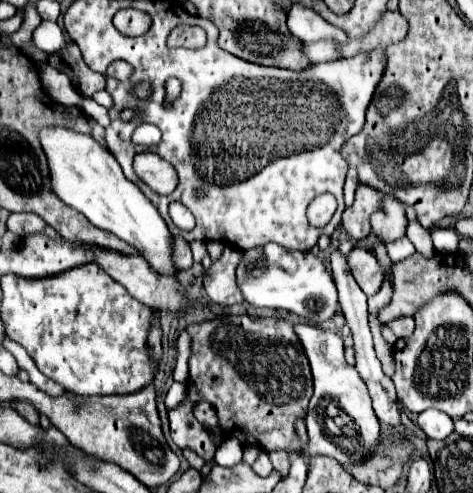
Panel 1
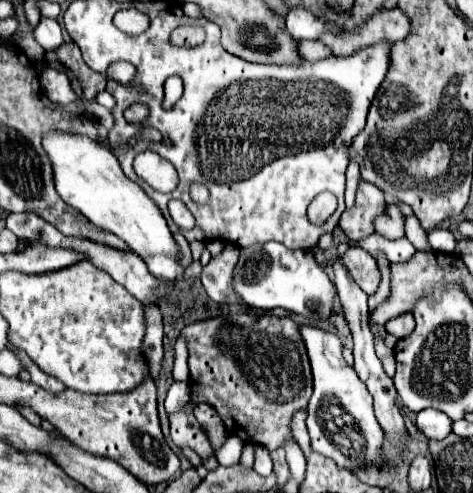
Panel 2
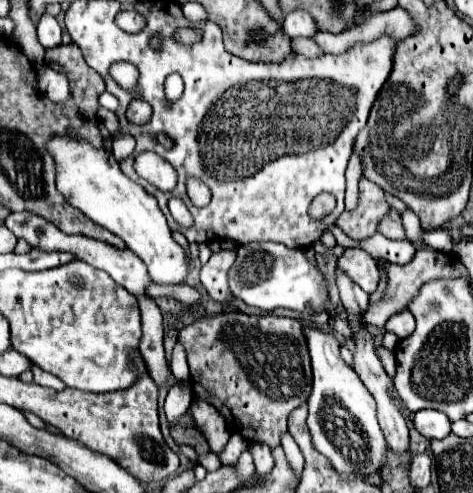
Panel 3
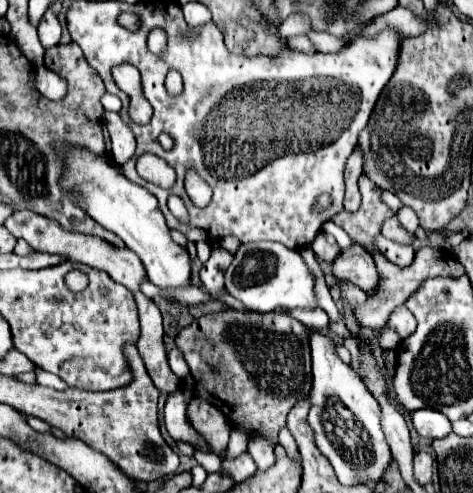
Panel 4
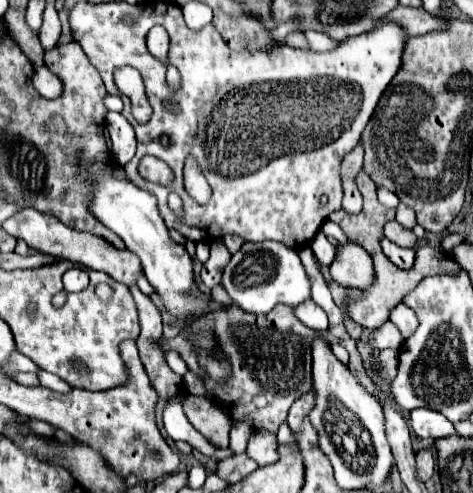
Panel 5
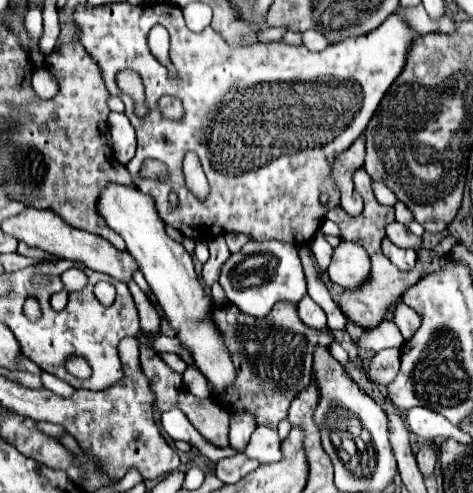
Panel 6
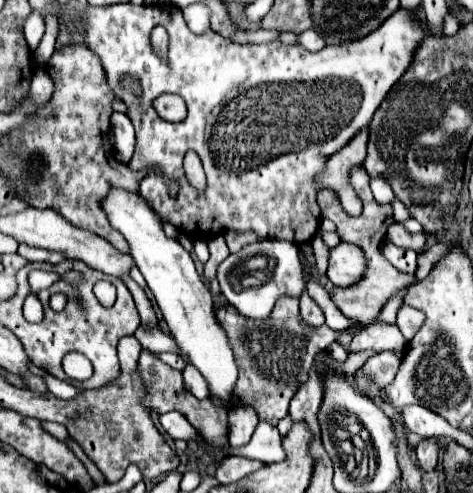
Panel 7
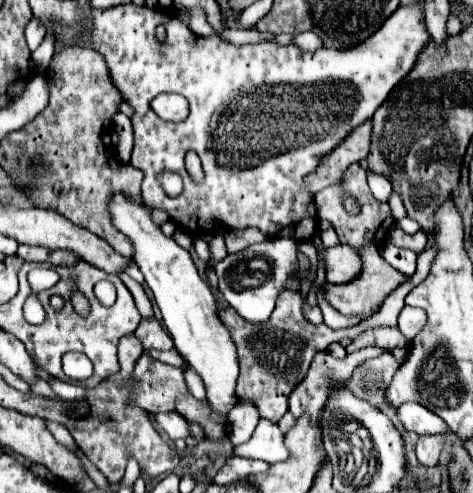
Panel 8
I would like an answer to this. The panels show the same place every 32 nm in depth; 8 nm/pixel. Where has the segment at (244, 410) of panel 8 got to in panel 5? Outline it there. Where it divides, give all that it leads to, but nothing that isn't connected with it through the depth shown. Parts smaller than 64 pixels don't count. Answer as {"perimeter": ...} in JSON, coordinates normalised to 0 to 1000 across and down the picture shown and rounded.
{"perimeter":[[[507,852],[507,860],[490,856],[490,872],[486,872],[486,913],[495,921],[512,921],[520,913],[524,888],[537,872],[524,868],[524,860],[516,860],[516,852]]]}

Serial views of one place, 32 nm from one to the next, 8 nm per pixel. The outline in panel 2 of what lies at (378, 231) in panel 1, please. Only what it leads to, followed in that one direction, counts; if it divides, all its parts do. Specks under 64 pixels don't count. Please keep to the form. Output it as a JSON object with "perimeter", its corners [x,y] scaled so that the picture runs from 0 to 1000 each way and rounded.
{"perimeter":[[[825,410],[816,430],[795,442],[795,471],[820,487],[854,483],[854,434],[833,410]]]}

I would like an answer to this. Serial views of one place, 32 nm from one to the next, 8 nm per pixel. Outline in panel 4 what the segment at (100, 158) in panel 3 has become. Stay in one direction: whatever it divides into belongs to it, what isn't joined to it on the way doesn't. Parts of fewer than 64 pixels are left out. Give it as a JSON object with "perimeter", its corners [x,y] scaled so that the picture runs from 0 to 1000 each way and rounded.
{"perimeter":[[[140,300],[131,320],[144,337],[131,373],[140,381],[165,381],[169,418],[224,467],[249,475],[262,495],[292,515],[309,544],[313,568],[338,588],[402,580],[402,519],[393,503],[376,499],[359,483],[359,467],[342,430],[334,426],[334,406],[309,381],[275,369],[254,341],[228,316],[199,316],[178,300]]]}

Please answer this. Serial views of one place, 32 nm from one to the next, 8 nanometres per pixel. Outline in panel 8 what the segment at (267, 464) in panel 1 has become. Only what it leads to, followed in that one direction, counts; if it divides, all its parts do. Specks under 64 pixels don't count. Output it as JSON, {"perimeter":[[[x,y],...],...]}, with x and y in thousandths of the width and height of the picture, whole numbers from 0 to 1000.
{"perimeter":[[[558,848],[541,864],[533,888],[495,909],[495,921],[512,925],[512,929],[558,933],[567,941],[596,937],[613,925],[605,901],[600,901],[600,876],[592,876],[588,860],[575,860],[571,852],[558,852]]]}

